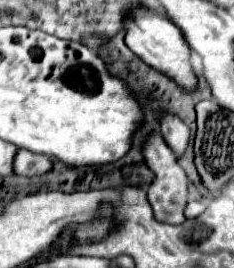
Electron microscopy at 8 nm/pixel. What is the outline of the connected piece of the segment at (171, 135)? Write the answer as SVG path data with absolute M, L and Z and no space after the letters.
M163 112L161 120L159 120L159 126L161 126L161 134L163 134L165 142L169 144L169 148L175 154L181 154L187 148L189 128L171 112Z

